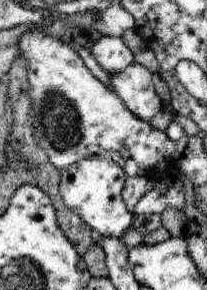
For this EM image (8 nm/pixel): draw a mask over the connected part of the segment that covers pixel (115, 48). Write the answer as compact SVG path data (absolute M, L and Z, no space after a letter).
M103 36L91 48L91 53L108 74L126 70L127 66L134 62L134 54L121 37Z

